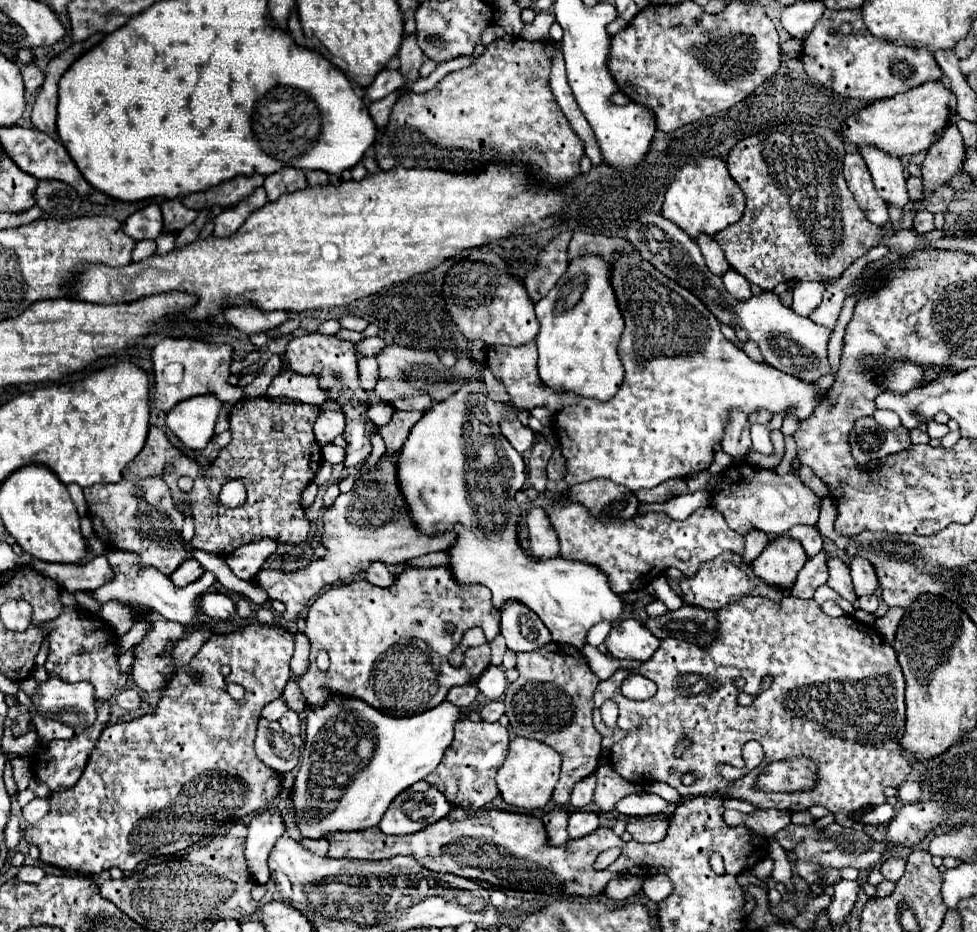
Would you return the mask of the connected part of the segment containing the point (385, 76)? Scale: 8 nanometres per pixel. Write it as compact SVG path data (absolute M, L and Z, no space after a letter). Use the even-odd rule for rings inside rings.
M382 70L372 80L372 84L362 88L362 90L364 90L364 96L370 102L376 102L376 100L382 100L384 96L400 90L402 84L404 84L404 76L400 76L400 72L396 72L396 70Z

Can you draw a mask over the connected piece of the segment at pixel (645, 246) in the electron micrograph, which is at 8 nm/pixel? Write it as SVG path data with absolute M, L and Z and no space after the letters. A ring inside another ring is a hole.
M646 212L642 218L634 220L630 228L626 228L626 238L632 242L632 246L638 250L638 254L648 260L654 268L658 268L664 276L672 278L686 290L690 290L696 298L704 302L704 306L726 326L736 326L740 330L746 330L748 340L754 342L764 362L770 366L788 372L792 376L798 376L800 380L812 382L830 372L828 360L826 360L826 346L830 338L830 330L824 326L818 326L810 318L798 316L792 308L784 306L780 302L780 296L772 290L764 290L758 296L752 296L748 300L738 300L722 284L722 278L712 274L710 268L704 262L704 256L696 244L694 238L690 238L682 228L674 226L670 220L666 220L662 214Z

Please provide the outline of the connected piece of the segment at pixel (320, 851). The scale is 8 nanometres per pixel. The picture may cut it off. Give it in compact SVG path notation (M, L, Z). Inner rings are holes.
M322 838L322 840L300 840L302 842L302 848L306 848L308 852L314 852L316 856L326 856L328 852L328 842Z

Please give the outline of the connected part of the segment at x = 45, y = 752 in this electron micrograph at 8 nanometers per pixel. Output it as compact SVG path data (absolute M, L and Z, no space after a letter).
M98 700L96 704L98 704L96 706L98 718L94 722L94 728L86 730L82 736L76 736L72 740L58 740L50 744L50 748L40 748L34 754L34 760L46 760L52 764L48 766L48 772L46 772L46 776L50 774L50 778L56 776L56 782L50 782L50 778L46 782L52 792L60 792L74 786L82 776L88 764L88 756L94 750L94 744L110 718L110 704L102 700Z

